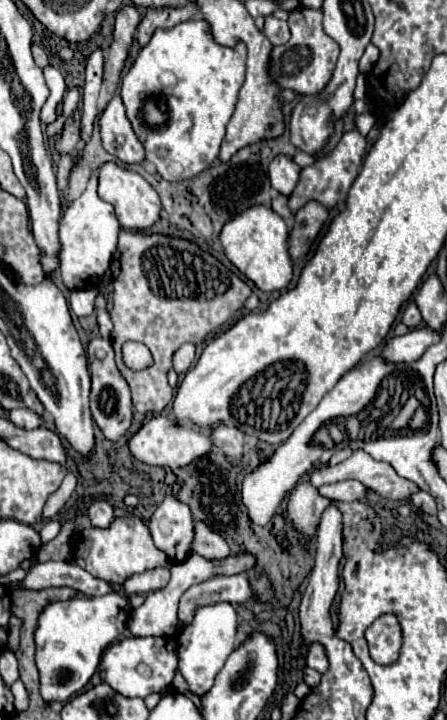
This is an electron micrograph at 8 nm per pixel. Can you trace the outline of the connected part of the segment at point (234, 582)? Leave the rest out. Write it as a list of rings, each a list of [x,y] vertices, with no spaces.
[[[241,573],[231,577],[213,577],[211,581],[203,581],[199,585],[189,587],[179,601],[179,623],[175,635],[183,631],[183,625],[191,625],[191,617],[195,617],[195,609],[199,605],[217,605],[219,601],[227,603],[245,603],[251,599],[249,579]]]

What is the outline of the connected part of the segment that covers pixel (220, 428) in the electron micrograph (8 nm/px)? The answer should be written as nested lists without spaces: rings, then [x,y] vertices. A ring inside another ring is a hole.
[[[219,423],[213,427],[211,435],[213,443],[229,457],[231,461],[239,461],[243,455],[243,433],[237,427],[229,427],[225,423]]]

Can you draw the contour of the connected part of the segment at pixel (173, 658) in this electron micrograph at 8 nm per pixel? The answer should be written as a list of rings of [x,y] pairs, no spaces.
[[[127,637],[109,645],[97,667],[101,681],[111,685],[123,697],[145,699],[151,693],[159,693],[171,685],[177,669],[177,641],[175,637]]]

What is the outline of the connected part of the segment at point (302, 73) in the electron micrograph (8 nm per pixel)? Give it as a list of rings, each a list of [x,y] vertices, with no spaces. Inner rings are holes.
[[[297,7],[289,13],[291,39],[285,45],[277,45],[271,51],[271,75],[283,89],[293,89],[305,95],[317,95],[323,91],[335,71],[339,57],[339,45],[323,31],[323,11]]]

